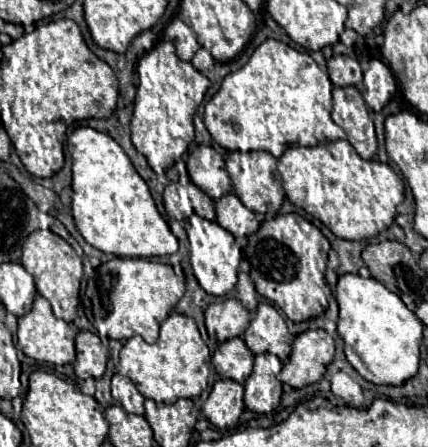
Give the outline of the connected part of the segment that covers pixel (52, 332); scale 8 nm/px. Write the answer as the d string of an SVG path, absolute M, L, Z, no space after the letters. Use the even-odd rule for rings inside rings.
M37 297L33 303L33 309L19 317L19 331L17 331L17 349L21 349L27 357L35 361L45 361L53 365L67 365L75 361L75 335L77 329L61 319L55 319L49 301L43 297Z

